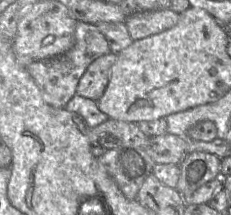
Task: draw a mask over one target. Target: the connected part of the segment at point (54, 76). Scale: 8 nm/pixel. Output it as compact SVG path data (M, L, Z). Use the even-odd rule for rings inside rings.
M78 21L75 28L75 44L69 51L55 57L34 61L25 68L44 98L53 106L65 109L66 104L76 95L79 80L88 66L95 59L111 52L106 37L97 25Z

